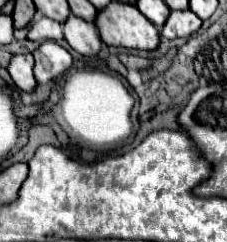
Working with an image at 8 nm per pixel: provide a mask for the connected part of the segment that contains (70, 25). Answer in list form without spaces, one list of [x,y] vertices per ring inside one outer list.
[[[68,16],[68,20],[62,24],[62,32],[64,32],[64,40],[82,56],[94,56],[102,46],[96,26],[82,18]]]

